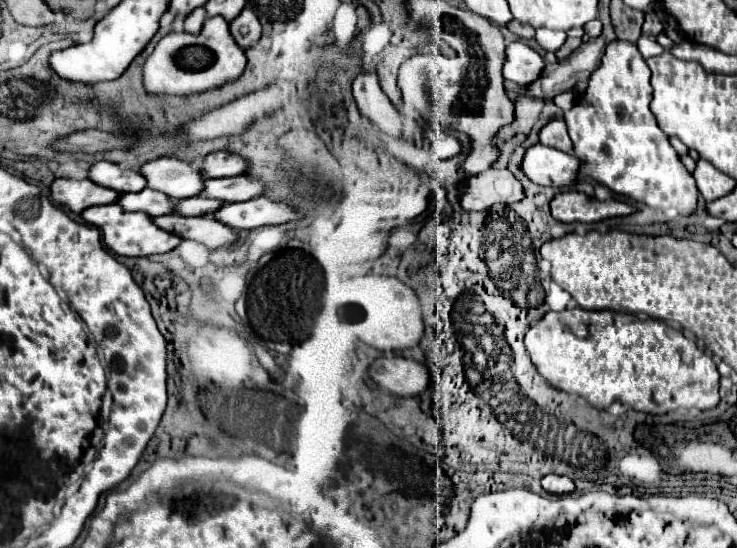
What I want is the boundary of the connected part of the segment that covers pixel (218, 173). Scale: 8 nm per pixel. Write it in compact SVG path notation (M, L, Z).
M217 151L205 157L205 163L201 165L201 171L207 173L207 177L235 177L243 175L249 169L249 161L227 151Z

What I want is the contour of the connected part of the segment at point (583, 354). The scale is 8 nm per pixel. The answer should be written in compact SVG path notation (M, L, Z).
M575 307L549 311L533 329L529 329L525 345L539 375L543 375L555 389L575 393L599 409L619 401L635 411L665 415L675 409L713 409L719 403L719 373L711 355L707 355L693 339L659 319L639 319L637 315L609 309L591 311Z

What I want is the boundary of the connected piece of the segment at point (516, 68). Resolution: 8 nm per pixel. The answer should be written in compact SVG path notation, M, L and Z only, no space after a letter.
M521 41L507 45L507 61L503 65L505 79L509 79L521 87L527 87L539 79L543 67L545 67L543 57L529 45L525 45Z

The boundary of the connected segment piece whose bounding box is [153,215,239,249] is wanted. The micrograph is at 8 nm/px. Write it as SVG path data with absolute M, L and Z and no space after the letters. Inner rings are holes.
M167 215L167 217L153 217L155 225L167 229L183 239L195 239L209 249L219 249L239 239L237 231L215 217L185 217L185 215Z

